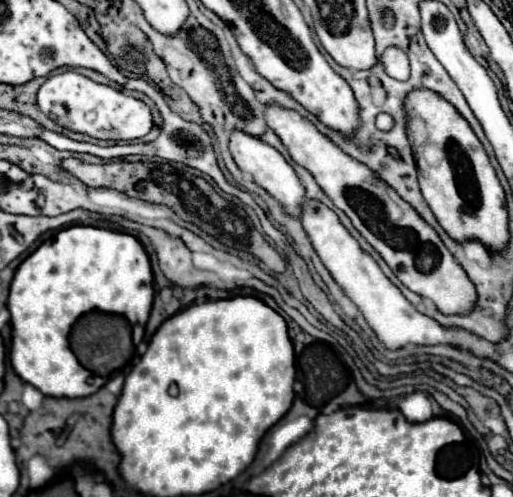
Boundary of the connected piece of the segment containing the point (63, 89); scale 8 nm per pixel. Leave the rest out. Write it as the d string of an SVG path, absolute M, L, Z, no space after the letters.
M74 71L52 75L38 91L38 107L40 111L56 121L60 127L86 133L94 139L110 139L110 141L132 141L150 133L152 129L152 113L146 103L124 95L108 85L94 83Z

